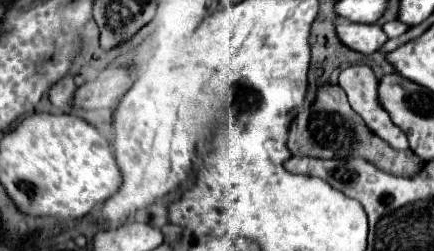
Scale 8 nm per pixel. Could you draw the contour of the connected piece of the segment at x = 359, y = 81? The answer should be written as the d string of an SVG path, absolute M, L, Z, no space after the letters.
M351 65L339 73L339 85L345 89L351 107L363 115L363 121L375 135L383 135L383 139L391 147L403 147L403 141L407 141L407 135L391 123L391 117L387 111L383 111L383 105L377 97L379 81L373 75L371 67L367 65Z

